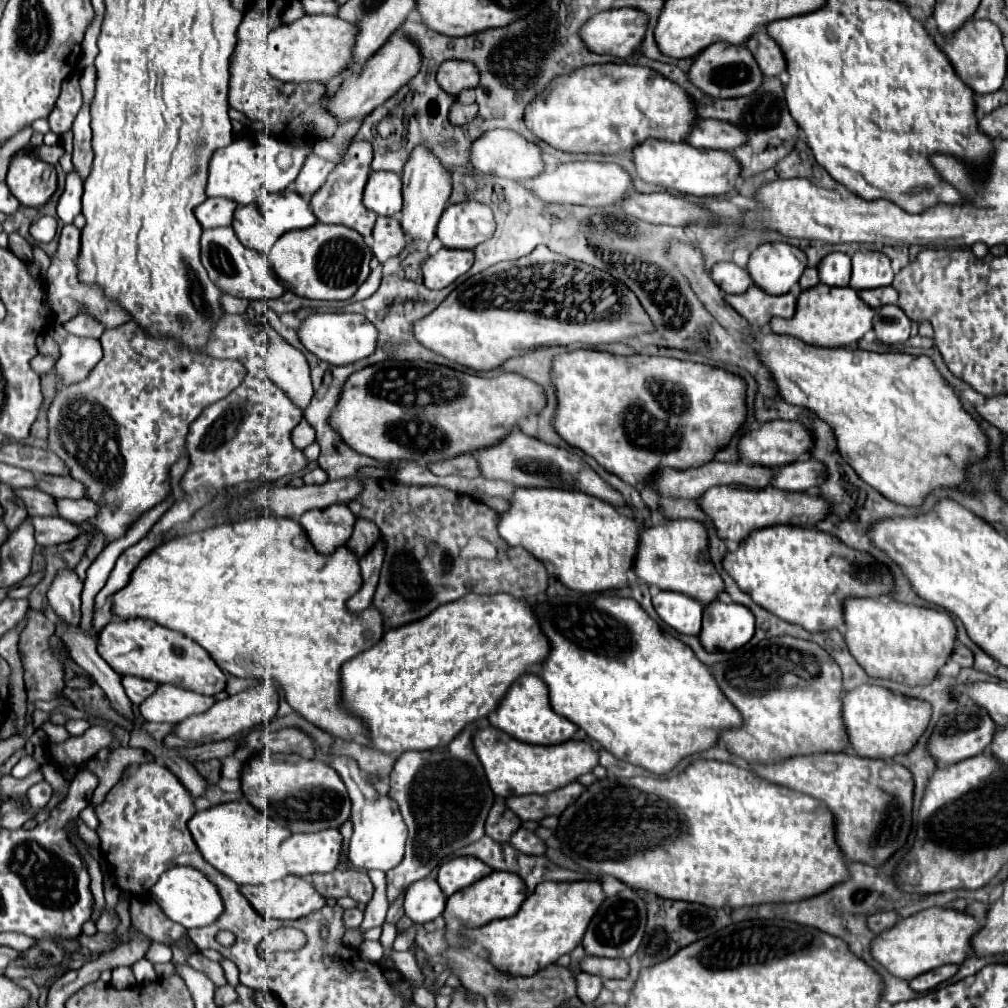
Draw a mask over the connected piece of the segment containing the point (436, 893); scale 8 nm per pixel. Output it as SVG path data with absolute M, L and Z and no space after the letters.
M431 879L415 881L405 891L405 915L413 923L423 925L427 921L437 919L443 913L445 901L447 897L441 891L437 881L431 881Z

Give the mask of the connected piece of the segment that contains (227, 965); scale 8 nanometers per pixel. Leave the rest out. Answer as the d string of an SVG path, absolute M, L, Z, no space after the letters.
M224 958L221 961L221 966L224 970L224 974L228 984L235 987L239 984L239 970L237 966L230 960Z

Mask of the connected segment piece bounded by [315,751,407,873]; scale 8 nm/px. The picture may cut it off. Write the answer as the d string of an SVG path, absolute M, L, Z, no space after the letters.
M317 751L317 759L331 765L343 779L349 797L351 797L351 821L353 821L353 837L349 845L349 859L357 869L379 869L387 873L389 869L397 867L405 853L405 841L407 841L407 825L399 813L397 803L387 795L377 795L373 785L363 777L357 763L349 757L331 757Z

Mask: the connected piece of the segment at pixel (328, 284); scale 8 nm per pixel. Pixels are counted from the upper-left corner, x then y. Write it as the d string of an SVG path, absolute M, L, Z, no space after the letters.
M315 223L307 229L295 229L277 239L269 253L269 265L277 279L295 295L307 299L351 299L353 293L369 277L369 261L373 253L363 237L343 225Z

